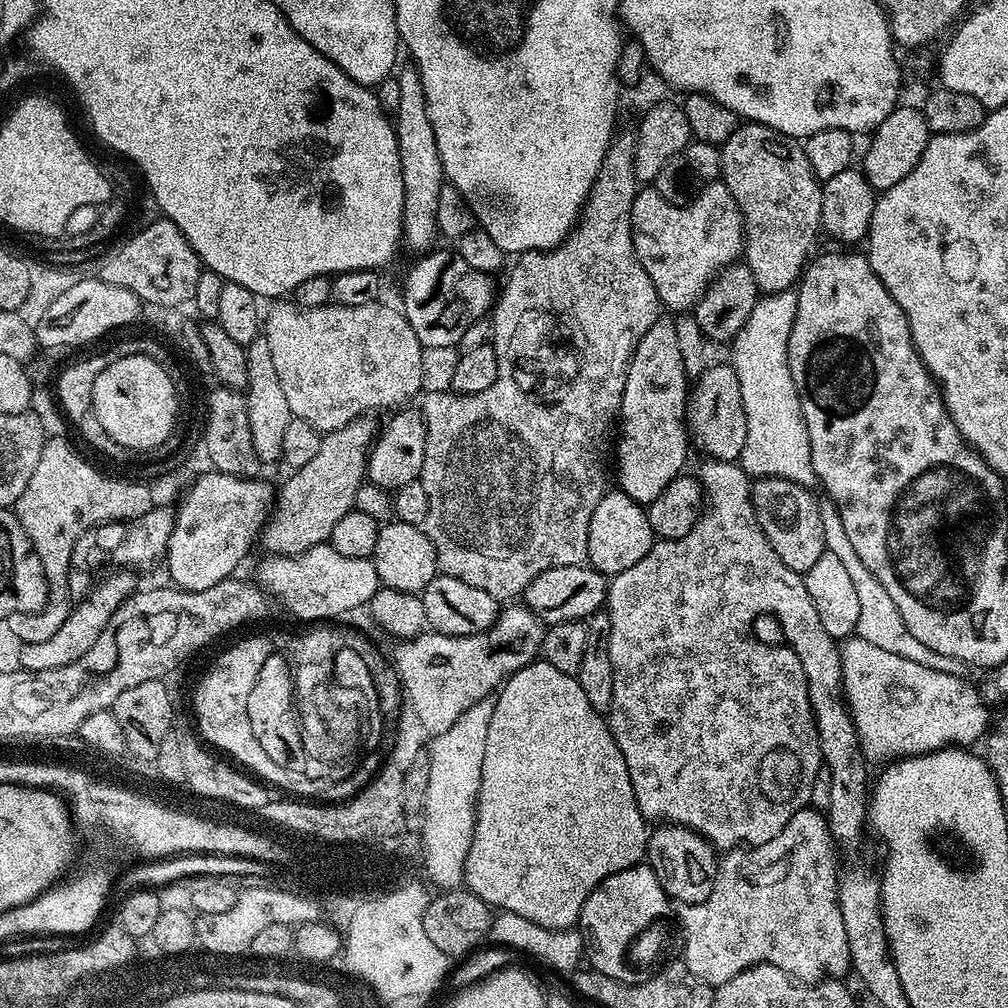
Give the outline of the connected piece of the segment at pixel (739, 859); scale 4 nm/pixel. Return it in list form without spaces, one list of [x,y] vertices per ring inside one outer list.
[[[812,806],[803,808],[798,814],[794,814],[794,818],[790,818],[790,822],[786,822],[786,826],[777,836],[770,838],[770,842],[748,846],[743,850],[725,851],[716,870],[716,881],[710,898],[706,898],[706,902],[680,906],[675,909],[678,928],[682,933],[682,963],[690,970],[690,974],[694,974],[694,978],[713,986],[730,982],[732,978],[742,974],[742,970],[752,968],[756,964],[778,966],[778,970],[788,973],[797,982],[819,982],[825,978],[844,978],[844,975],[849,975],[852,962],[846,926],[843,925],[842,910],[839,909],[837,875],[838,845],[832,838],[831,830],[828,829],[825,813]]]

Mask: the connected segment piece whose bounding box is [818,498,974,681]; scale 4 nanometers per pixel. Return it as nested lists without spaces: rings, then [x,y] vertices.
[[[821,499],[818,503],[818,514],[822,518],[824,547],[827,552],[837,556],[843,563],[845,570],[850,573],[854,590],[858,594],[860,612],[856,635],[880,647],[881,650],[887,650],[890,654],[898,654],[898,658],[910,658],[910,662],[924,662],[930,670],[938,670],[942,674],[954,674],[954,678],[971,681],[974,675],[971,664],[962,662],[962,658],[950,658],[946,654],[938,654],[922,646],[922,642],[918,642],[918,638],[914,638],[914,634],[906,630],[906,622],[902,622],[902,614],[898,614],[898,606],[894,606],[889,592],[883,588],[882,582],[878,582],[878,578],[874,578],[874,574],[870,574],[870,569],[862,563],[862,558],[858,558],[858,553],[846,534],[846,525],[842,522],[839,506],[833,500]]]

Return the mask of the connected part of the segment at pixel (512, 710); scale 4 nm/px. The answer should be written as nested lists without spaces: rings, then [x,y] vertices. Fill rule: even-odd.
[[[537,658],[525,668],[513,672],[495,697],[494,714],[486,730],[486,754],[482,754],[480,792],[476,795],[476,825],[464,863],[463,883],[467,891],[482,898],[482,902],[486,902],[493,909],[513,912],[543,928],[551,928],[554,932],[572,930],[577,927],[580,919],[580,907],[602,881],[610,878],[610,874],[633,868],[647,857],[649,835],[650,824],[640,813],[640,807],[634,798],[634,786],[626,770],[626,758],[622,758],[622,750],[618,750],[607,719],[596,712],[590,702],[586,702],[586,694],[582,694],[582,686],[575,676],[567,676],[562,674],[562,670],[554,670],[554,666],[550,666],[542,658]]]

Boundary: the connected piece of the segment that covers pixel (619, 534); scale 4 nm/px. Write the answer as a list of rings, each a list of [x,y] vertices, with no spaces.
[[[619,490],[605,492],[590,518],[587,563],[611,578],[622,570],[630,570],[634,562],[641,560],[652,549],[653,543],[654,535],[645,505]]]

